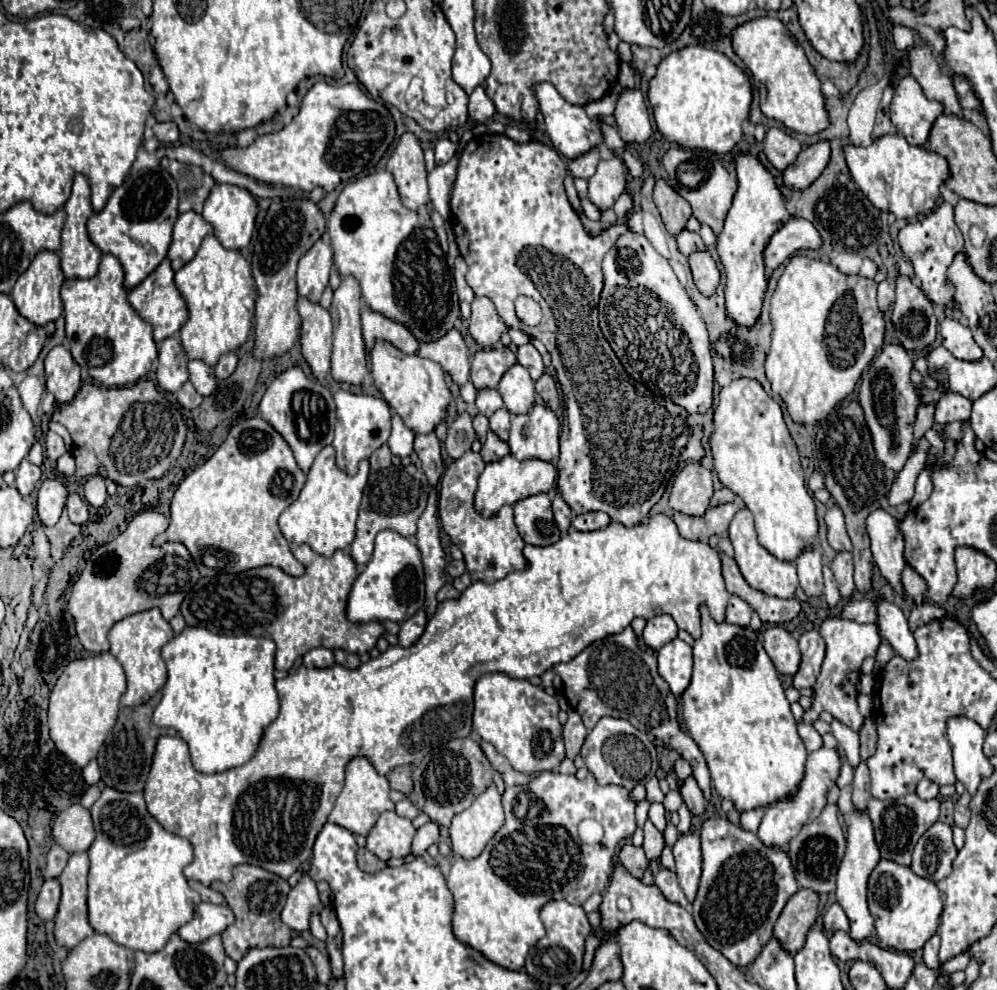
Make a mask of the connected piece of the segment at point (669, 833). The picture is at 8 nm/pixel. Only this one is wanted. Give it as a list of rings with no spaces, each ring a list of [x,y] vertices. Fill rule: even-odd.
[[[666,811],[665,812],[666,820],[667,820],[667,827],[663,832],[665,844],[668,845],[670,848],[673,847],[675,842],[681,837],[681,833],[677,830],[677,828],[671,823],[671,813]]]

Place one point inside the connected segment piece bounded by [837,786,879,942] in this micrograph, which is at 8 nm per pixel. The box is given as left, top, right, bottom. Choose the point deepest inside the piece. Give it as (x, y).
(861, 856)

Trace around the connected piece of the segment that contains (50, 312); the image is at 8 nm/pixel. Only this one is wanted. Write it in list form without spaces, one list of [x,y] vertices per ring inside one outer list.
[[[39,252],[35,256],[33,264],[21,274],[21,278],[17,280],[17,284],[11,292],[11,300],[17,308],[17,312],[35,326],[45,326],[49,322],[55,322],[63,314],[63,302],[59,296],[63,280],[65,280],[65,276],[59,266],[59,256],[55,252]]]

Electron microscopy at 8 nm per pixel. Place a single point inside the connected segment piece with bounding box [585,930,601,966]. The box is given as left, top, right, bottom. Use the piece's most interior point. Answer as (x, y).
(593, 943)

